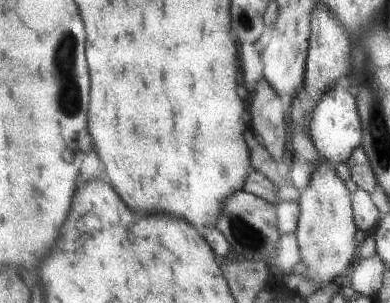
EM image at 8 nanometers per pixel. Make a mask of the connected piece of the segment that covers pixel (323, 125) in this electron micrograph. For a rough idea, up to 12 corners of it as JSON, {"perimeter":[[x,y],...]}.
{"perimeter":[[341,85],[313,113],[316,147],[336,167],[364,147],[357,94]]}

